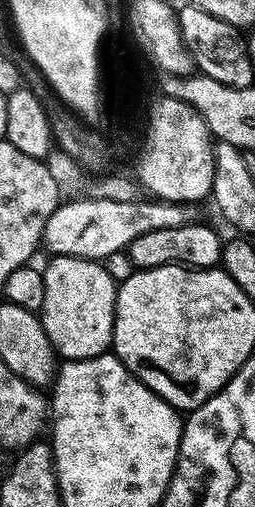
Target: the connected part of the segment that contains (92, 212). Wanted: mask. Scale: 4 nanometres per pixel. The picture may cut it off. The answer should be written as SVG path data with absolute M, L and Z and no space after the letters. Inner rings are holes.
M99 198L80 199L66 199L57 205L51 218L47 218L43 248L46 248L49 254L104 262L111 254L126 251L129 244L142 234L151 234L151 230L171 230L175 226L191 224L198 219L196 207L160 202L153 198L138 198L131 202L111 202Z

